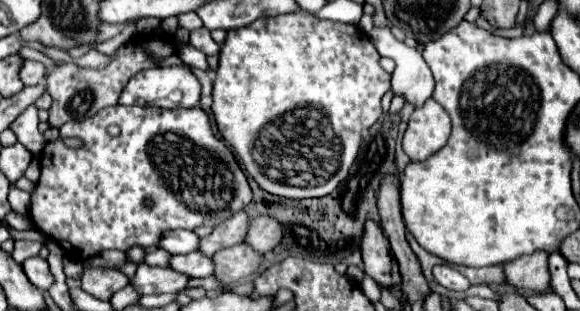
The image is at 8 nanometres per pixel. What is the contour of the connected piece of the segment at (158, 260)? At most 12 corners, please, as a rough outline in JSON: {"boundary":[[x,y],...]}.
{"boundary":[[157,248],[145,254],[143,264],[167,266],[171,254]]}

